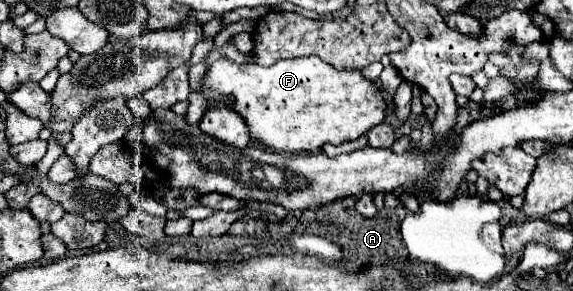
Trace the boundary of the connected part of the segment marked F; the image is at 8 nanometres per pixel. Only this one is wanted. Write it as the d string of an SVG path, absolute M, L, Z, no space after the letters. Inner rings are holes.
M301 57L301 59L281 59L271 67L261 65L235 65L229 59L219 59L205 73L201 83L201 95L211 105L229 105L223 101L225 95L233 95L235 103L229 105L235 109L249 125L251 139L267 147L273 147L283 153L315 153L323 145L341 145L345 141L359 139L365 131L385 121L389 105L381 89L363 77L361 69L333 69L333 65L321 61L319 57Z

